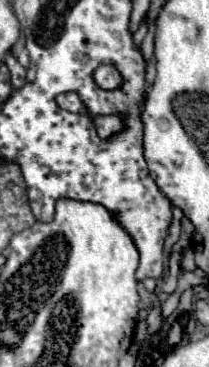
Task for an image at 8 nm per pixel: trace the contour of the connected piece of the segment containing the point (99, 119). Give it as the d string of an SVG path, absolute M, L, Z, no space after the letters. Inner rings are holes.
M90 115L94 127L98 129L98 135L108 139L110 135L114 135L116 131L120 131L124 127L122 119L116 115Z

